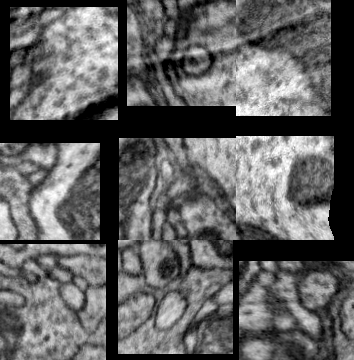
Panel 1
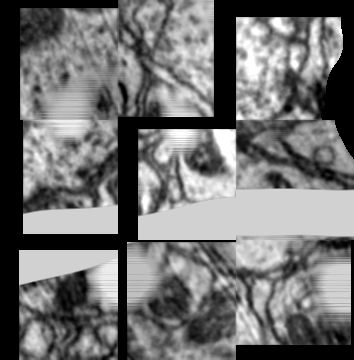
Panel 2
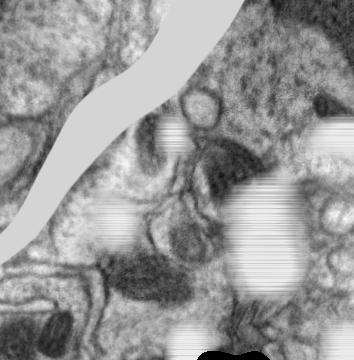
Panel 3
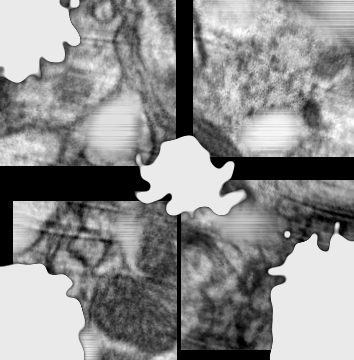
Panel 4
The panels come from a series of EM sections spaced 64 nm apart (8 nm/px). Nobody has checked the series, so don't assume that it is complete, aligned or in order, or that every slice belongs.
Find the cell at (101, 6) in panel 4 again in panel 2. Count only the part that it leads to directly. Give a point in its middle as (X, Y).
(149, 16)

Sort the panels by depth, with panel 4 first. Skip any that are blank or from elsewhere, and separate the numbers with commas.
4, 3, 2, 1

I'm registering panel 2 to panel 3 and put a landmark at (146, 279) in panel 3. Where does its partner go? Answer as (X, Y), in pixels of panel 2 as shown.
(227, 315)

